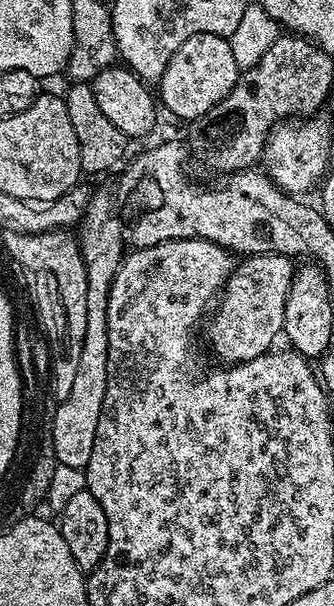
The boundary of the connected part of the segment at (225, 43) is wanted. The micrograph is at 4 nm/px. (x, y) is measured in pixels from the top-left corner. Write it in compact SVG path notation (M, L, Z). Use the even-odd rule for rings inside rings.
M202 32L181 42L173 58L169 58L169 66L165 66L165 74L157 85L157 96L162 107L164 104L177 119L190 122L209 114L209 110L213 110L213 106L217 106L217 102L221 102L221 98L233 90L240 75L230 39Z

